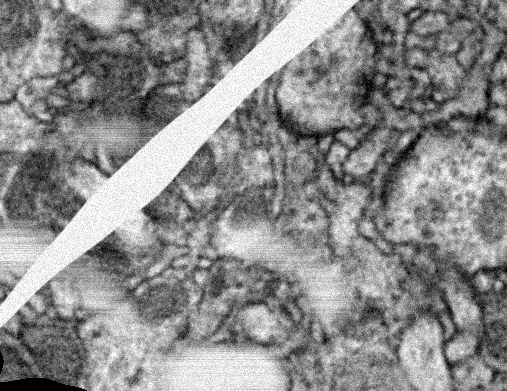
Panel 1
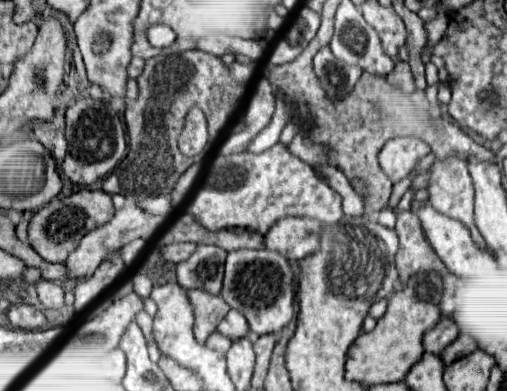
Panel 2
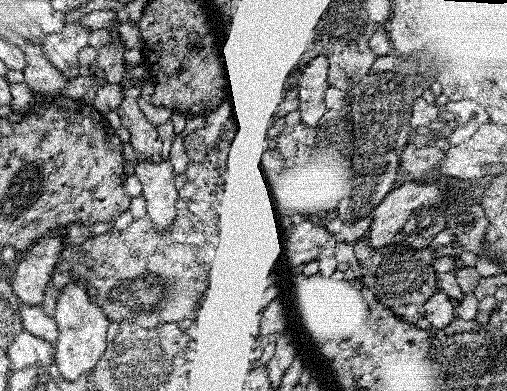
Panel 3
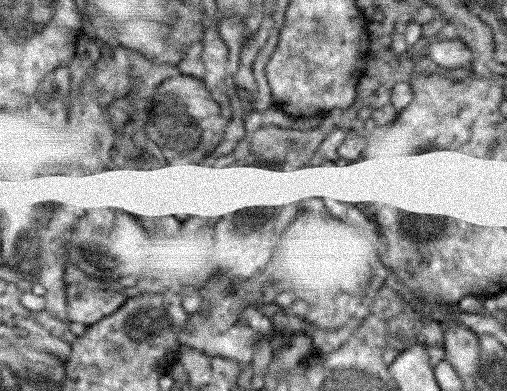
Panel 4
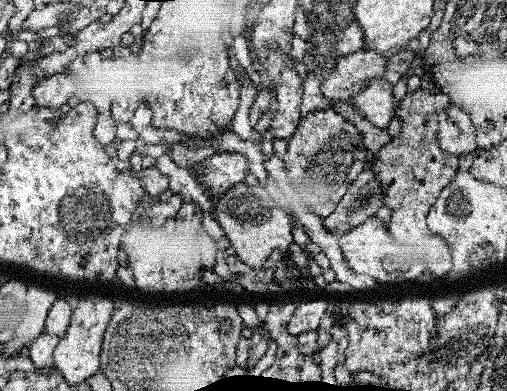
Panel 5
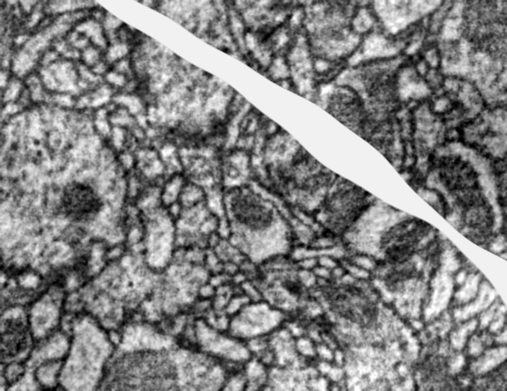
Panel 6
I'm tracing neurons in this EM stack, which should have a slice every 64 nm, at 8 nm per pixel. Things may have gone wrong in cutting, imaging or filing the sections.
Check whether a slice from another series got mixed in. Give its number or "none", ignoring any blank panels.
2

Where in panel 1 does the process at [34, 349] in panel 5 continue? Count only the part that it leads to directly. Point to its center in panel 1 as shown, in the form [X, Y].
[475, 374]

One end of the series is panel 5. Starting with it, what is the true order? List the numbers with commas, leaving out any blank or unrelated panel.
5, 4, 6, 1, 3

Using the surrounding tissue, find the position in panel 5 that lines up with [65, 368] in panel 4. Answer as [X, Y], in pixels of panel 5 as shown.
[441, 322]

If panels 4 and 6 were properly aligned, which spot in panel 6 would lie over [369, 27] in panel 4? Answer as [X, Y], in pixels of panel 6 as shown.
[131, 47]

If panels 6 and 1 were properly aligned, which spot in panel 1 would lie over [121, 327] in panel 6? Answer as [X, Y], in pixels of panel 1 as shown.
[388, 328]

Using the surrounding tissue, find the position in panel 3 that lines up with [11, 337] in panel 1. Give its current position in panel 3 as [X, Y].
[503, 344]

